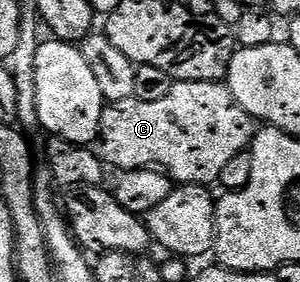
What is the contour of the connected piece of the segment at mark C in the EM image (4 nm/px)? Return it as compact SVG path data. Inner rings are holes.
M178 81L173 84L171 91L167 91L167 95L163 95L163 99L158 99L155 103L143 103L136 99L130 99L128 101L114 101L106 104L101 116L101 132L99 134L99 146L101 145L101 149L99 148L99 153L112 168L114 165L117 171L156 167L158 170L164 171L168 176L172 177L174 182L183 185L203 185L209 187L212 186L212 181L213 184L220 182L223 175L223 167L227 167L227 162L230 159L235 159L235 155L244 153L250 148L254 132L254 118L250 117L247 111L243 111L243 107L239 107L239 103L231 95L228 84L220 81Z

